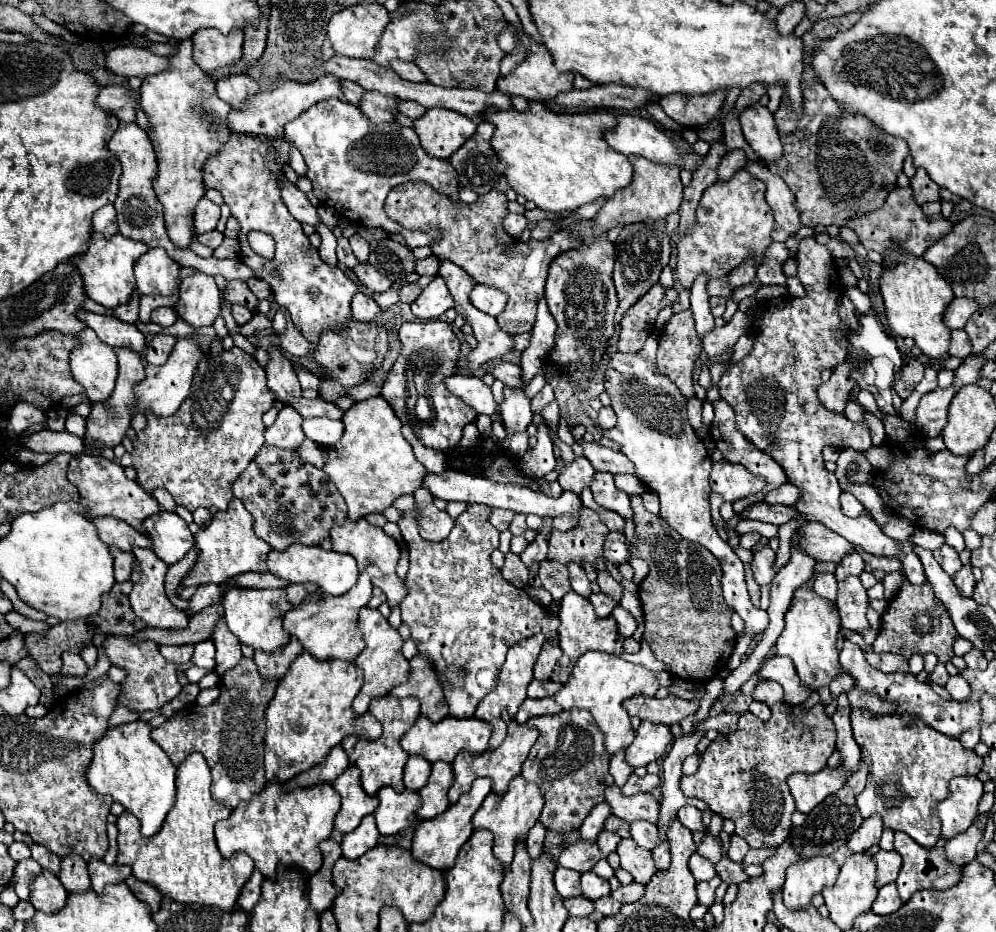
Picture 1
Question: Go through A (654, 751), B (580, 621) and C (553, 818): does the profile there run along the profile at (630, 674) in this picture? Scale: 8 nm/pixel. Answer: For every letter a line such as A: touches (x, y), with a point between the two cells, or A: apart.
A: touches (632, 741)
B: touches (584, 653)
C: touches (595, 723)

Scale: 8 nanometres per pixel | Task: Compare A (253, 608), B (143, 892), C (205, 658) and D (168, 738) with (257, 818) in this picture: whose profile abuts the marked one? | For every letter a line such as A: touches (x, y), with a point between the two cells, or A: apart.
A: apart
B: apart
C: apart
D: touches (250, 797)

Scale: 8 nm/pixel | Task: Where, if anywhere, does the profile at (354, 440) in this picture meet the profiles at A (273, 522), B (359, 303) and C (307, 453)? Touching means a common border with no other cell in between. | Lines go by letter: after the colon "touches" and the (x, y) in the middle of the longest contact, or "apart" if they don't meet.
A: touches (337, 491)
B: apart
C: touches (326, 459)

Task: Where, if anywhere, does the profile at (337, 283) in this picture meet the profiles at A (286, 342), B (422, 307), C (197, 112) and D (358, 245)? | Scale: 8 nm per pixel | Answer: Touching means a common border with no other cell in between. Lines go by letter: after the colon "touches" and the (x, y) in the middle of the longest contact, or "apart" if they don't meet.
A: touches (301, 333)
B: apart
C: touches (213, 158)
D: apart

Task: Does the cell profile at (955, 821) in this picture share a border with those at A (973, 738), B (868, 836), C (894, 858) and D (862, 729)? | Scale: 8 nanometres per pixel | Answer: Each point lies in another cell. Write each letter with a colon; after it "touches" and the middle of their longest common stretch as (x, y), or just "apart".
A: apart
B: apart
C: apart
D: touches (946, 797)

